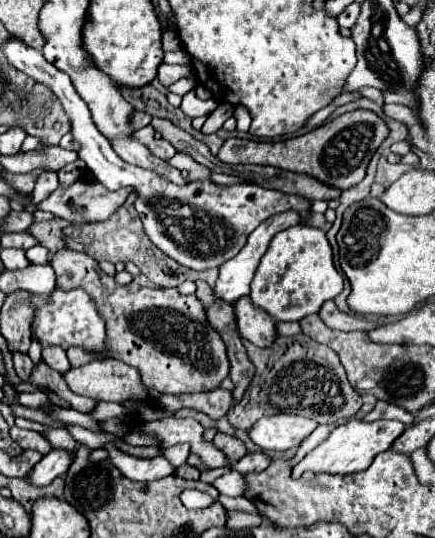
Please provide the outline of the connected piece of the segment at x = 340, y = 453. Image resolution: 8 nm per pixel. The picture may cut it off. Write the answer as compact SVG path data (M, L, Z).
M350 420L348 424L336 426L330 436L318 444L312 452L308 452L292 470L294 478L300 478L306 470L312 472L328 472L328 474L352 474L366 470L376 454L388 450L392 442L406 430L406 426L398 420L376 420L376 422L362 422L362 420Z

